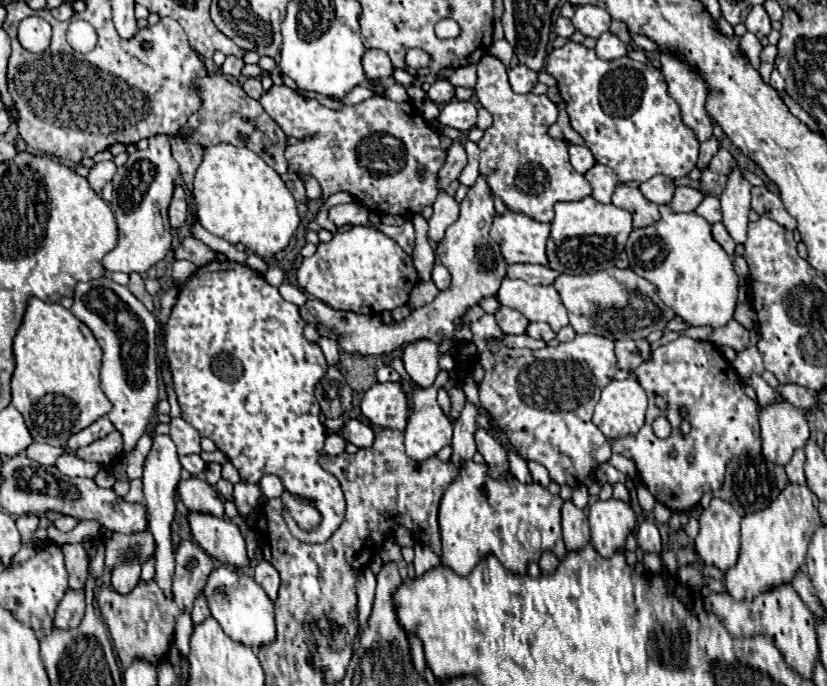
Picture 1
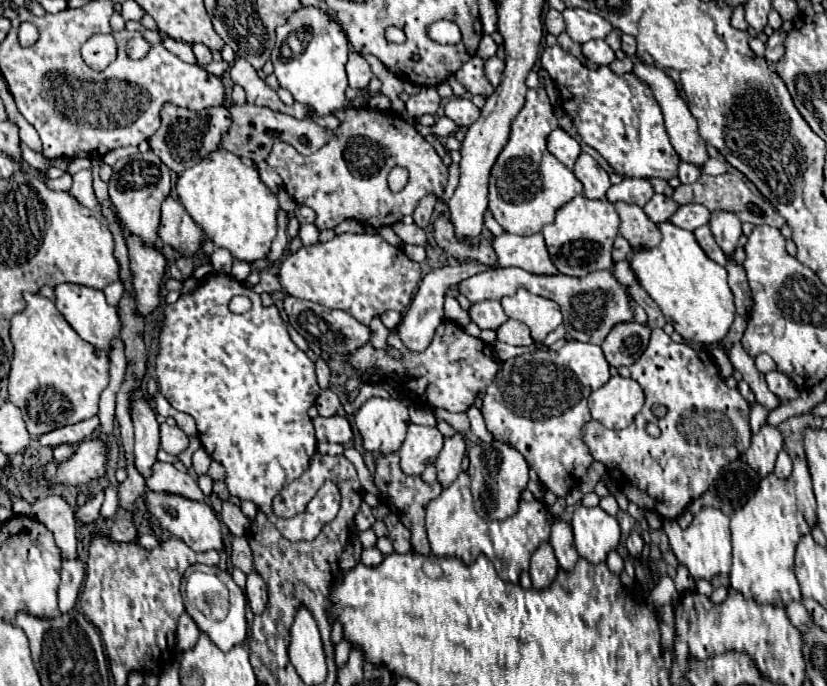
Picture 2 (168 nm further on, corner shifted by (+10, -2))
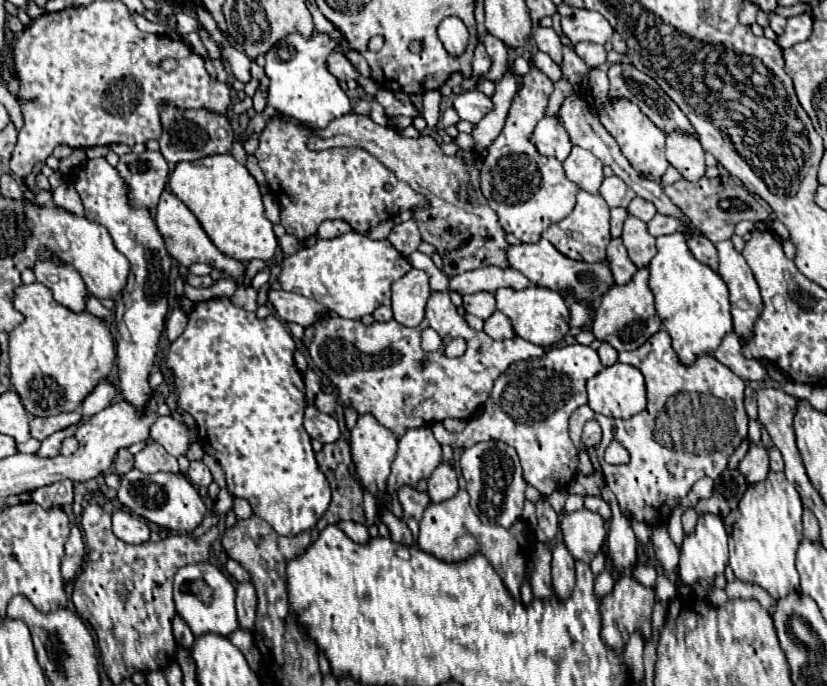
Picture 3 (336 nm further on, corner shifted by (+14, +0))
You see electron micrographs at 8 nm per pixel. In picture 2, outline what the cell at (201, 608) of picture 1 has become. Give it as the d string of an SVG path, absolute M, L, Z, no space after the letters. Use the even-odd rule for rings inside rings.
M182 613L180 615L180 621L178 621L178 631L176 631L176 639L178 639L178 649L180 651L186 651L186 649L192 649L194 647L194 641L198 641L198 627L196 623L192 621L192 617L188 613Z

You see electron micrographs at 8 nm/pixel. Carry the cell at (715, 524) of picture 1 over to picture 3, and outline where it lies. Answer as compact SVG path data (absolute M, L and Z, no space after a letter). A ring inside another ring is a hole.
M704 513L698 517L696 529L692 533L684 535L684 541L680 545L680 567L678 567L678 577L682 585L706 585L712 583L714 575L724 573L724 567L728 565L728 535L722 523L722 517Z

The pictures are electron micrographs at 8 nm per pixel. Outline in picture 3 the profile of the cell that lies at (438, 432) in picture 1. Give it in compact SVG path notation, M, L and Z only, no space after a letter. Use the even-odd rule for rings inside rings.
M428 425L408 429L398 441L398 453L392 463L386 491L392 495L398 487L416 487L420 479L428 479L434 467L442 463L440 443L434 439Z

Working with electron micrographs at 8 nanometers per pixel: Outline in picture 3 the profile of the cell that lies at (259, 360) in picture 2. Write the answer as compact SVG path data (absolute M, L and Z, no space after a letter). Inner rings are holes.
M230 297L198 301L188 313L184 333L170 343L166 369L178 393L178 407L196 419L196 439L224 469L228 491L250 503L254 515L272 525L278 535L294 537L310 531L328 511L332 491L318 471L310 437L302 425L306 409L304 377L294 361L296 343L288 327L274 315L260 319L244 311Z

